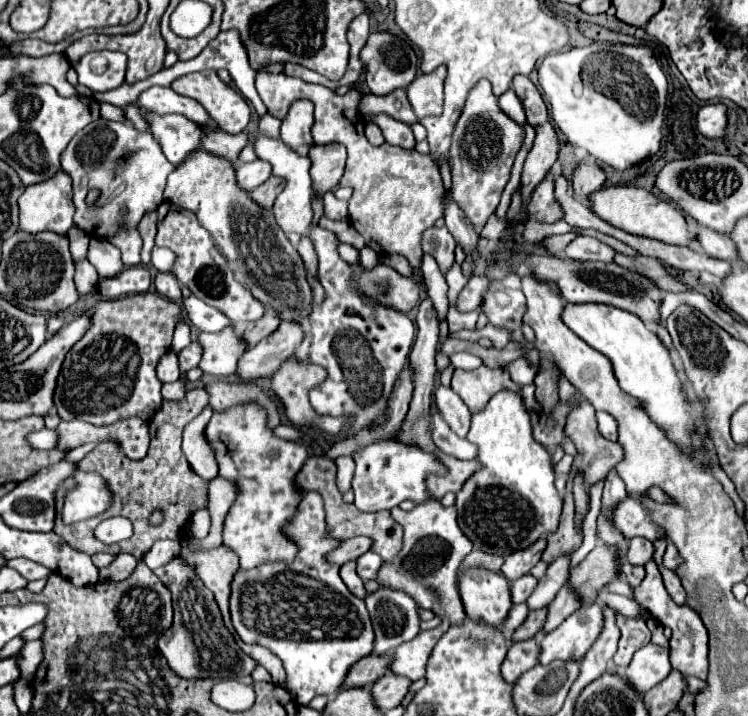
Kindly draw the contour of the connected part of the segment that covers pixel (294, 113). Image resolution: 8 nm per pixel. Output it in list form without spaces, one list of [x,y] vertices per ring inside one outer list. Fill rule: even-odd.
[[[297,100],[289,108],[289,114],[281,124],[281,140],[299,156],[305,156],[313,146],[311,124],[313,124],[313,104],[309,100]]]

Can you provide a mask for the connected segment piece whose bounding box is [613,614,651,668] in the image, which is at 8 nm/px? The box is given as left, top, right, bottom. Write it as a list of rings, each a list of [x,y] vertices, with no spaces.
[[[617,614],[617,616],[619,616],[621,640],[619,640],[619,648],[617,648],[615,656],[613,656],[613,660],[615,660],[617,666],[625,668],[625,666],[631,662],[633,654],[635,654],[639,648],[643,648],[643,646],[649,644],[651,632],[649,632],[649,628],[647,628],[647,624],[645,624],[645,618],[629,620],[629,618],[621,616],[621,614]]]

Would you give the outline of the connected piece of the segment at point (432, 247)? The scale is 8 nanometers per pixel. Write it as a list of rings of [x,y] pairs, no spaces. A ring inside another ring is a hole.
[[[433,226],[423,234],[423,252],[431,254],[437,260],[443,274],[455,262],[455,254],[453,254],[455,246],[457,246],[457,242],[453,240],[453,236],[447,228],[435,228]]]

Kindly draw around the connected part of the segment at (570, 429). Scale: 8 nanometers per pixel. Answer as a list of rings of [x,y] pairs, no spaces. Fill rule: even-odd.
[[[559,372],[559,398],[561,402],[569,402],[569,400],[577,400],[577,406],[567,414],[567,426],[565,426],[565,432],[567,436],[577,444],[581,456],[575,458],[575,462],[579,464],[579,468],[583,468],[583,472],[587,472],[587,488],[605,478],[607,472],[623,458],[623,448],[617,444],[617,442],[611,442],[611,440],[605,440],[599,430],[597,430],[597,420],[595,420],[595,408],[591,408],[591,404],[579,394],[579,390],[573,388],[573,384],[563,376],[563,372]]]

